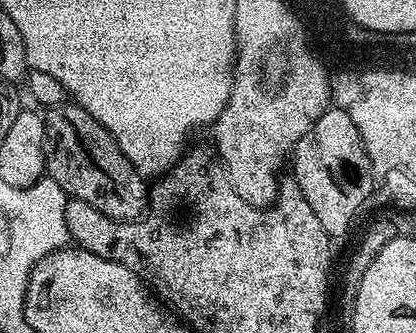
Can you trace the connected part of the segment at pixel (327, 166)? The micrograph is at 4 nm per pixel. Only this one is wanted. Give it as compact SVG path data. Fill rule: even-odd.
M346 108L327 110L301 135L293 150L293 176L301 187L313 215L321 219L321 227L339 239L351 229L355 216L363 209L363 204L371 197L371 189L376 188L375 174L371 172L371 154L363 143L357 123L353 123Z

